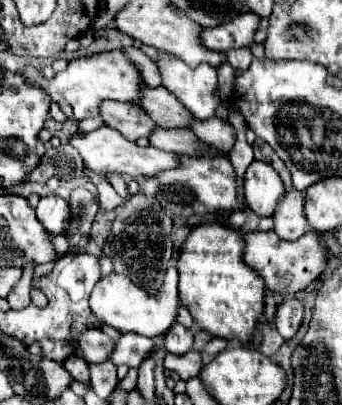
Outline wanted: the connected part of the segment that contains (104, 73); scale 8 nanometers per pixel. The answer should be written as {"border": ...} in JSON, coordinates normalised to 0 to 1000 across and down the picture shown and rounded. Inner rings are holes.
{"border":[[[357,123],[292,128],[292,133],[263,133],[263,138],[222,138],[199,153],[199,168],[187,178],[170,178],[152,198],[123,193],[99,163],[70,163],[64,188],[70,188],[76,207],[135,222],[135,232],[158,252],[205,257],[222,296],[281,286],[287,257],[298,247],[351,247],[351,252],[398,252],[404,247],[409,183],[404,183],[398,163],[363,138]]]}

